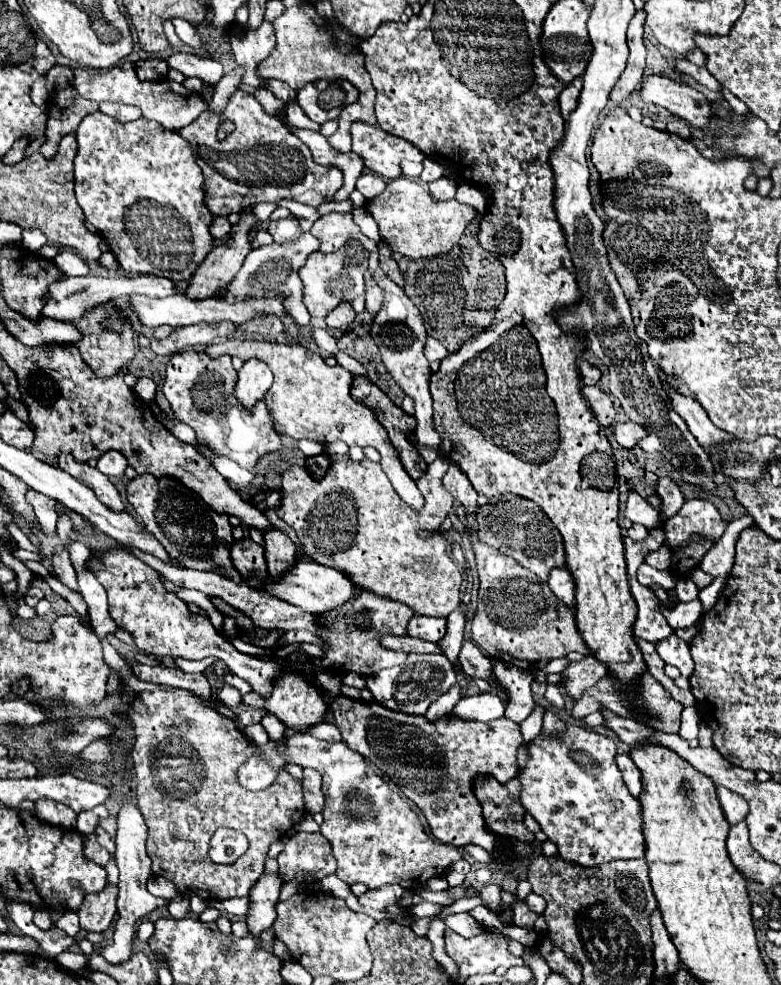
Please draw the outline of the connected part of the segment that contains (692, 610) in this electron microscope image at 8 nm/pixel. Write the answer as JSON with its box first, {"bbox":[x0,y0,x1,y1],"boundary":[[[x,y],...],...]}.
{"bbox":[660,599,703,629],"boundary":[[[699,599],[689,601],[689,603],[677,603],[677,607],[671,610],[667,609],[661,602],[660,609],[673,629],[693,625],[697,621],[697,617],[701,617],[701,613],[703,613]]]}

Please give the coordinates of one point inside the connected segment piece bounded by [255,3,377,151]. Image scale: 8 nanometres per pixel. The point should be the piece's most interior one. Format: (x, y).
(306, 50)

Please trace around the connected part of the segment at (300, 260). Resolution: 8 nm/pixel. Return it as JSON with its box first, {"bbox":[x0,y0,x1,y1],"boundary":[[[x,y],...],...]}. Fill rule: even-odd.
{"bbox":[243,233,321,327],"boundary":[[[301,233],[299,239],[293,241],[285,241],[285,243],[271,243],[271,245],[263,245],[259,249],[253,249],[245,263],[243,263],[243,277],[253,277],[253,291],[251,293],[289,293],[289,301],[285,301],[285,305],[289,305],[289,313],[293,313],[295,321],[299,325],[309,327],[309,311],[303,307],[301,301],[301,279],[299,279],[299,269],[305,263],[307,255],[317,251],[321,245],[321,241],[317,237],[313,237],[311,233]],[[257,275],[257,277],[255,277]]]}

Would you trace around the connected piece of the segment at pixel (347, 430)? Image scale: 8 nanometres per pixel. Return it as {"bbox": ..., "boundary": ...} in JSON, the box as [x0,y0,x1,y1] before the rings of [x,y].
{"bbox":[205,339,423,509],"boundary":[[[225,339],[215,345],[209,345],[205,353],[211,359],[221,355],[241,357],[243,361],[261,359],[273,371],[273,385],[265,397],[265,405],[273,419],[273,427],[279,435],[287,435],[293,439],[313,439],[317,443],[333,443],[345,441],[349,447],[371,445],[381,453],[381,465],[385,475],[389,477],[397,495],[409,503],[413,509],[421,509],[423,497],[411,477],[407,477],[405,469],[401,469],[401,461],[397,461],[397,451],[389,441],[385,427],[377,421],[373,409],[355,401],[351,397],[353,375],[345,371],[341,365],[329,367],[321,355],[305,349],[303,345],[283,345],[269,341],[241,341],[241,339]]]}

